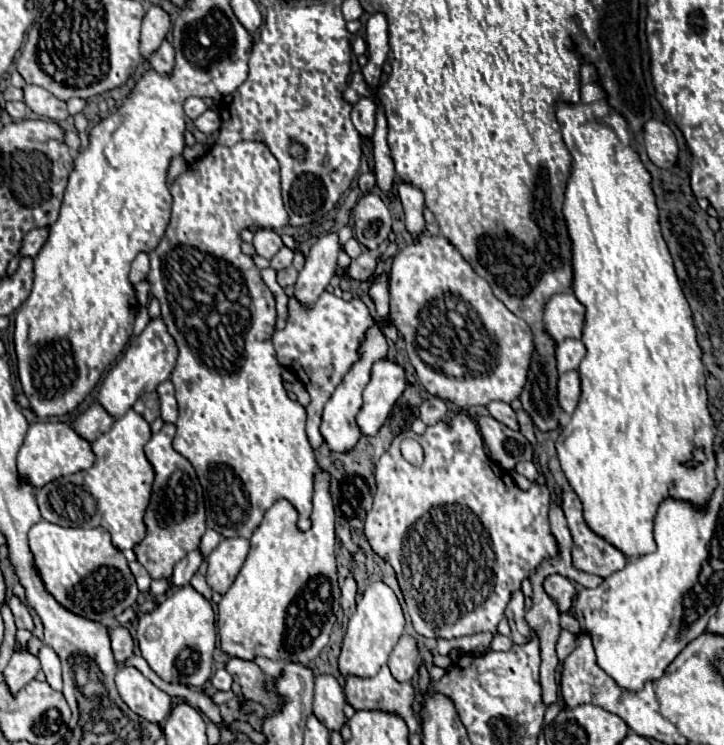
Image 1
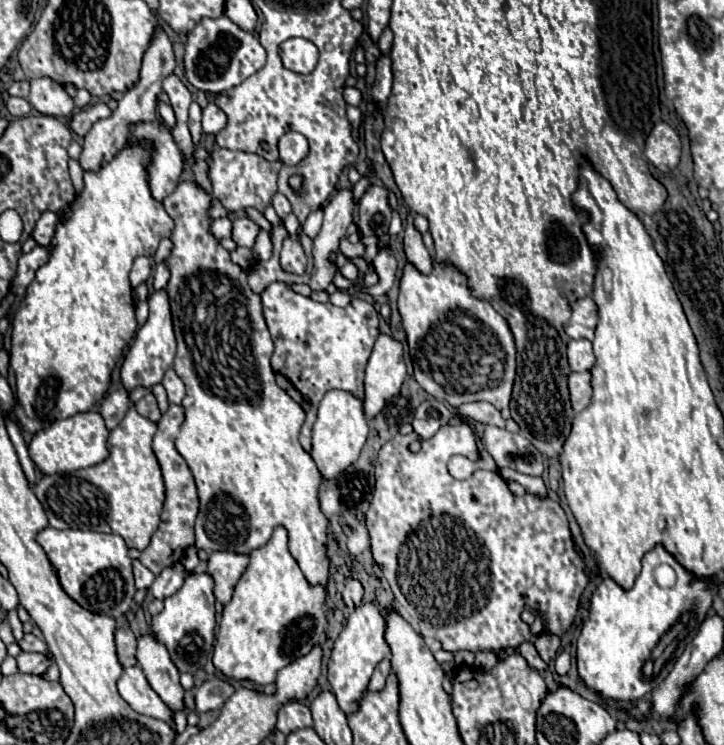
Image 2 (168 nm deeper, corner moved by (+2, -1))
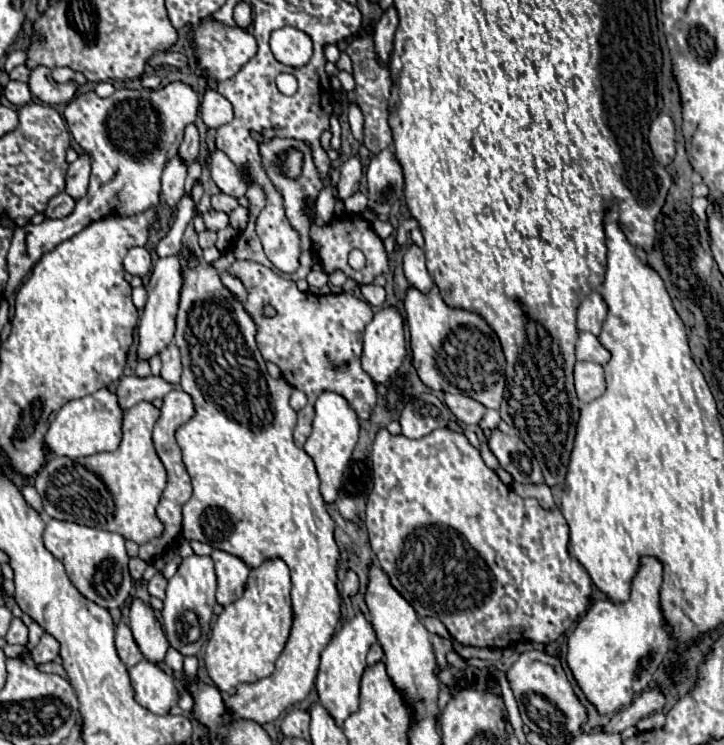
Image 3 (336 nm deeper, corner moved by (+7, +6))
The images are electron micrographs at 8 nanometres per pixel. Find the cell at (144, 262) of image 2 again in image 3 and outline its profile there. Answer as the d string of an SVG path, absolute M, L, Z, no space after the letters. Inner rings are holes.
M132 247L128 251L128 255L124 257L124 269L130 275L138 275L138 277L146 277L150 273L152 261L150 261L150 253L144 247Z

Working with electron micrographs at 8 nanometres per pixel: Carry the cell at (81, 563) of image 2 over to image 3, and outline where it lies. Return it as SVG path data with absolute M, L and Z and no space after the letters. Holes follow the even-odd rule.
M48 519L44 531L46 549L64 563L66 573L74 587L90 601L104 609L116 609L128 601L132 591L132 577L128 573L128 553L124 549L124 537L118 533L84 527L70 521Z

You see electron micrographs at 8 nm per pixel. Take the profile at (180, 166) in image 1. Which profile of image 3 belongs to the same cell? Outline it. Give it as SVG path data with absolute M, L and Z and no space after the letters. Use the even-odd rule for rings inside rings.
M182 81L158 89L122 87L106 99L98 97L94 91L74 97L64 109L64 119L68 117L68 127L76 143L92 157L88 195L76 201L74 213L64 219L46 219L38 225L26 223L14 229L8 251L10 279L4 295L10 299L42 255L60 245L60 241L80 233L92 221L100 221L100 217L108 217L108 213L130 217L158 205L162 171L166 163L176 157L184 127L196 121L198 105L198 93Z

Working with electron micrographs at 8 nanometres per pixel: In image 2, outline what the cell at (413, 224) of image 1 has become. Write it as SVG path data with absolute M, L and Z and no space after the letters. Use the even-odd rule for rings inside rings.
M409 214L407 216L407 226L405 226L405 238L403 238L403 244L405 244L405 254L407 254L407 260L413 262L417 266L417 270L421 272L431 272L431 256L423 244L423 238L421 238L421 232L415 228L413 224L413 216Z

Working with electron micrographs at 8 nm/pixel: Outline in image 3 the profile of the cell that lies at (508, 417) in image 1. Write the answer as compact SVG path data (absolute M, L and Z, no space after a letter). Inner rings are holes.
M444 393L444 403L458 417L458 421L462 421L466 425L476 425L482 419L482 415L486 413L486 409L478 401L470 399L466 395Z

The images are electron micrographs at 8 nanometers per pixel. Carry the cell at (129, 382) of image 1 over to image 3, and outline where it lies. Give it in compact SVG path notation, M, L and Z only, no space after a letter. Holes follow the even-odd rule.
M170 255L170 257L160 257L152 269L150 281L146 285L148 291L148 301L142 311L140 323L138 323L138 357L140 359L150 359L152 355L160 353L174 337L174 319L176 319L176 309L178 309L178 299L180 299L180 289L184 285L182 279L182 263L180 255Z

